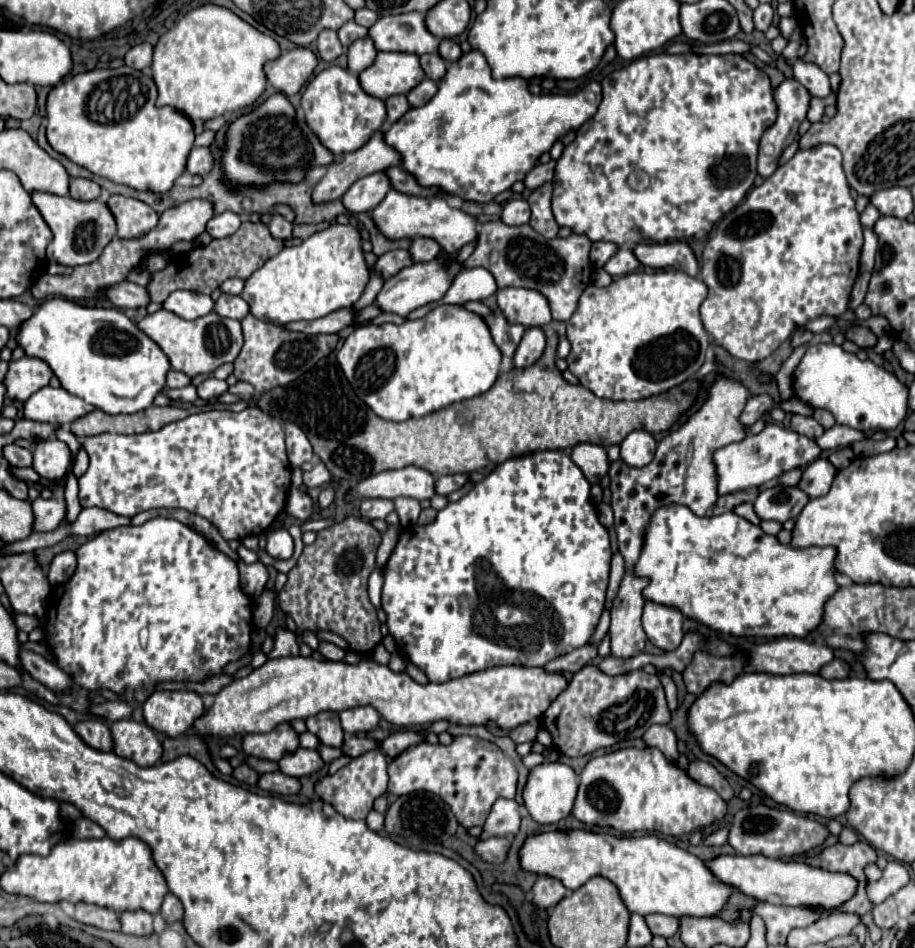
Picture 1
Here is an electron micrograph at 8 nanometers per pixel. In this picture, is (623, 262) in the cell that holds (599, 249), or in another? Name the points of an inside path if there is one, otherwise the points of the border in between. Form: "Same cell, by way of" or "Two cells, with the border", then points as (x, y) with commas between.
Two cells, with the border (604, 268), (606, 266), (606, 263), (611, 258), (613, 258), (615, 254), (617, 254), (619, 248)

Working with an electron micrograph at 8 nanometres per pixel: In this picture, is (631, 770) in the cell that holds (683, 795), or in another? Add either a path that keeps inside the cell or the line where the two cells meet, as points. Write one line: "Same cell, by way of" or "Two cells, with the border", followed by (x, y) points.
Same cell, by way of (678, 801)

